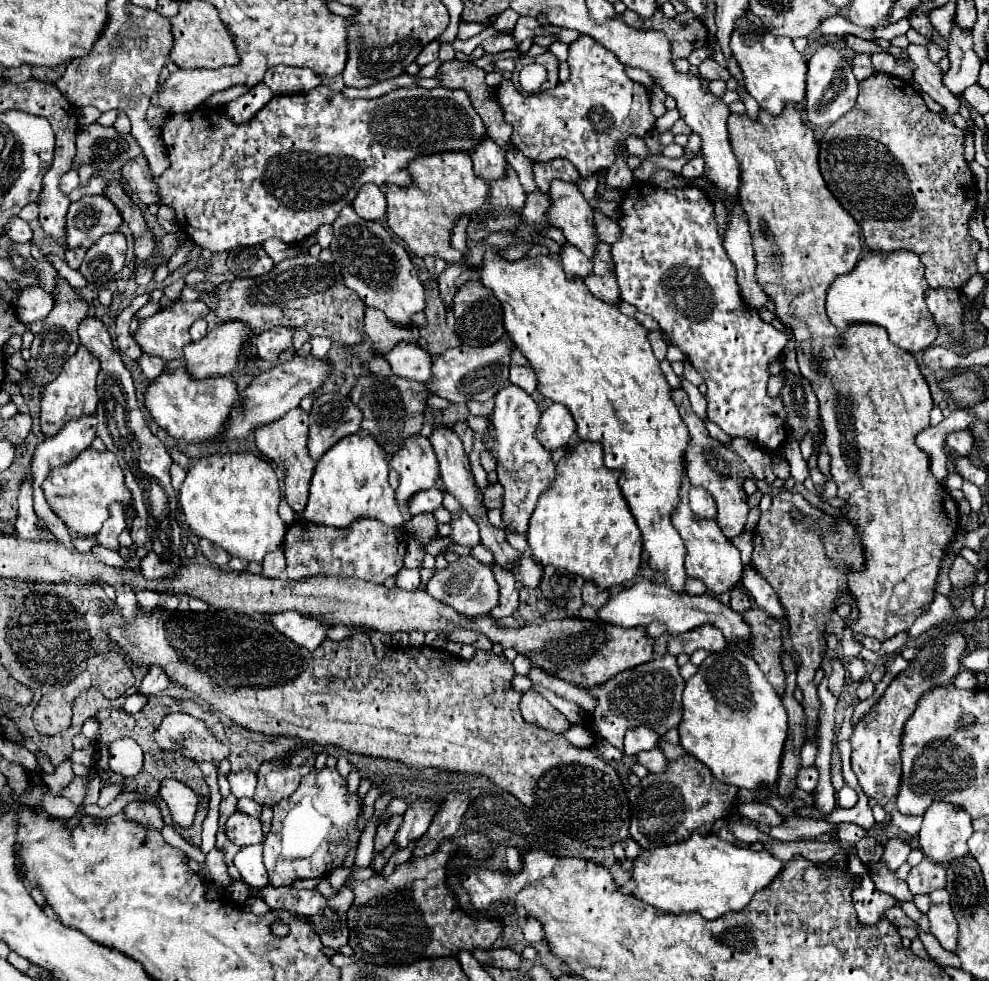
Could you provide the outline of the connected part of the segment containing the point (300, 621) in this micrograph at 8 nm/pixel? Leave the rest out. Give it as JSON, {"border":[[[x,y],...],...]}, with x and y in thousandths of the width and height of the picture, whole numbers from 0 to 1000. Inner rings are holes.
{"border":[[[296,624],[276,626],[274,636],[284,646],[292,648],[300,659],[306,659],[310,663],[319,663],[329,652],[329,646],[331,646],[331,638],[327,634],[321,634],[319,630],[308,630]]]}

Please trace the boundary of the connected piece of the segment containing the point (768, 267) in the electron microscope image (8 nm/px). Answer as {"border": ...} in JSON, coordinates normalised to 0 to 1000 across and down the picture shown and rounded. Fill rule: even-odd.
{"border":[[[794,106],[788,118],[767,112],[765,122],[759,122],[755,116],[739,116],[735,124],[739,149],[751,175],[749,210],[761,239],[761,253],[767,269],[765,285],[782,304],[788,326],[802,334],[808,377],[820,389],[828,406],[828,422],[834,440],[832,455],[840,465],[840,483],[848,495],[848,508],[858,514],[854,518],[856,528],[867,534],[869,548],[875,557],[875,583],[858,585],[858,599],[871,626],[871,630],[860,636],[860,642],[887,652],[899,652],[905,646],[919,642],[931,628],[933,616],[943,612],[949,575],[956,569],[953,561],[968,542],[968,514],[943,487],[937,463],[923,451],[923,446],[939,434],[939,420],[943,416],[941,400],[925,365],[899,349],[897,336],[883,330],[871,330],[850,338],[836,324],[836,296],[846,281],[858,279],[865,273],[871,259],[871,234],[838,196],[828,175],[828,147],[804,106]],[[771,228],[778,232],[778,245],[765,239]],[[782,255],[788,255],[792,261],[780,263]]]}

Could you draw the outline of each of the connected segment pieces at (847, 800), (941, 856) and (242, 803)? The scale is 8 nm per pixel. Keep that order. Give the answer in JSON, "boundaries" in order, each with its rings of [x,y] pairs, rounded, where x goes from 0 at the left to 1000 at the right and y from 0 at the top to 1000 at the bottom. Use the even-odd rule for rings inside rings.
{"boundaries":[[[[852,801],[852,803],[848,805],[848,809],[846,809],[846,820],[848,820],[850,824],[862,824],[862,822],[867,820],[867,815],[869,815],[867,807],[865,807],[862,803],[858,803],[858,801]]],[[[943,818],[933,832],[929,864],[943,879],[958,881],[978,871],[982,850],[982,832],[976,826],[960,818]]],[[[242,813],[240,815],[240,826],[246,828],[246,830],[252,830],[252,832],[258,832],[258,834],[264,832],[264,820],[260,820],[254,813]]]]}

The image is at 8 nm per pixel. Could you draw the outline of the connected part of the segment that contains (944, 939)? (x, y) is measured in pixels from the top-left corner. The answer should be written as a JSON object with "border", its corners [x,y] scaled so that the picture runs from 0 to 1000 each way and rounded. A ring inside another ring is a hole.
{"border":[[[945,907],[939,911],[941,915],[941,928],[939,928],[939,942],[941,952],[949,958],[949,962],[966,970],[968,966],[968,938],[964,934],[964,928],[960,924],[960,911],[958,907]]]}

